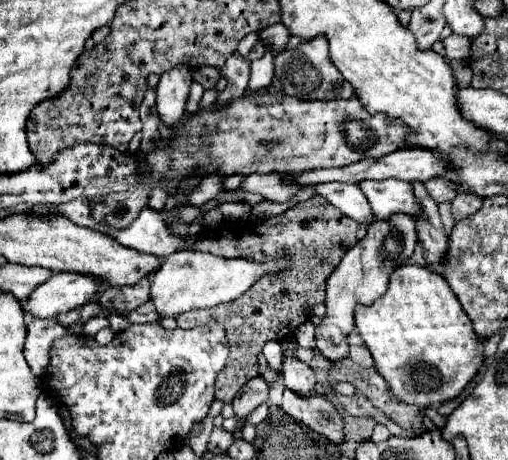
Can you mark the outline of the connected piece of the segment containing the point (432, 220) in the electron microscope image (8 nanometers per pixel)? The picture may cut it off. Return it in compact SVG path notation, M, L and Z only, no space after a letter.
M411 181L411 187L413 187L413 195L417 195L417 201L421 205L421 215L415 219L419 241L425 247L427 261L435 267L437 273L441 273L439 261L443 259L443 255L447 251L447 235L443 233L443 223L439 219L437 203L427 193L427 189L423 187L423 183Z

